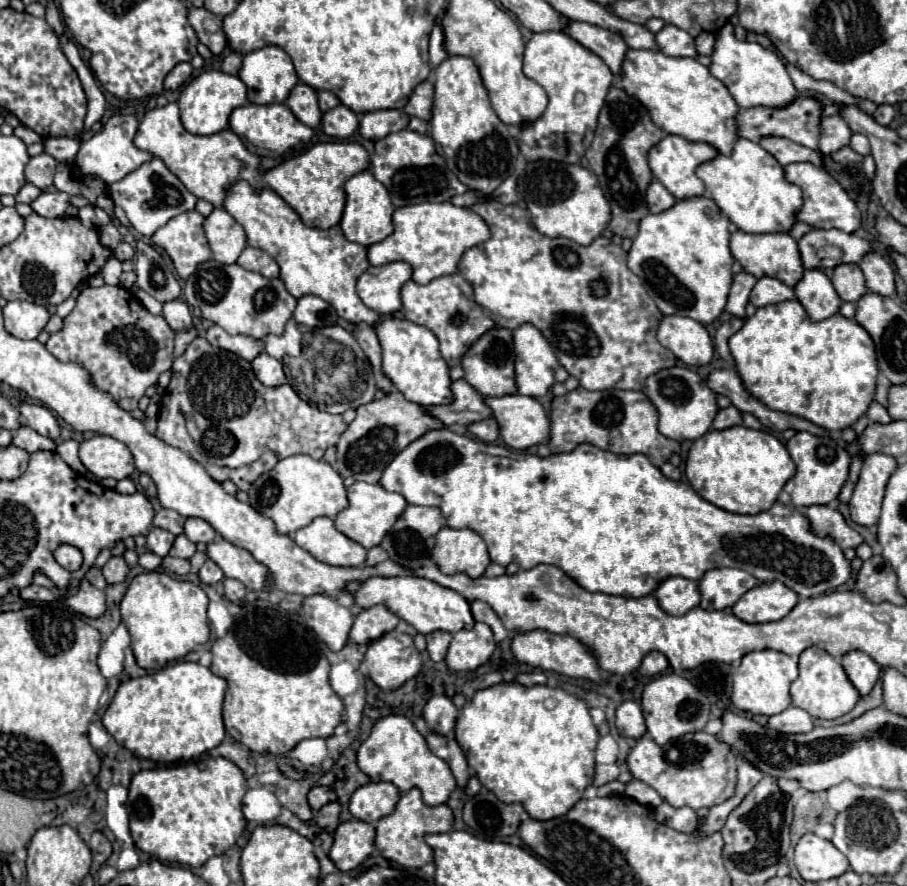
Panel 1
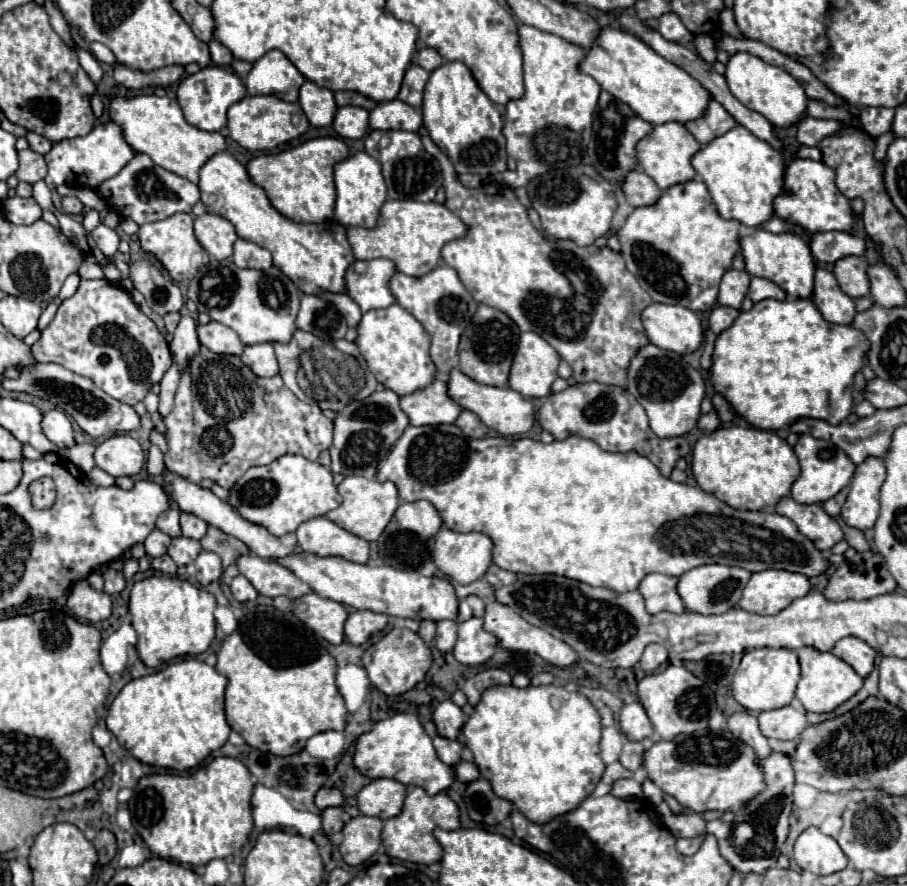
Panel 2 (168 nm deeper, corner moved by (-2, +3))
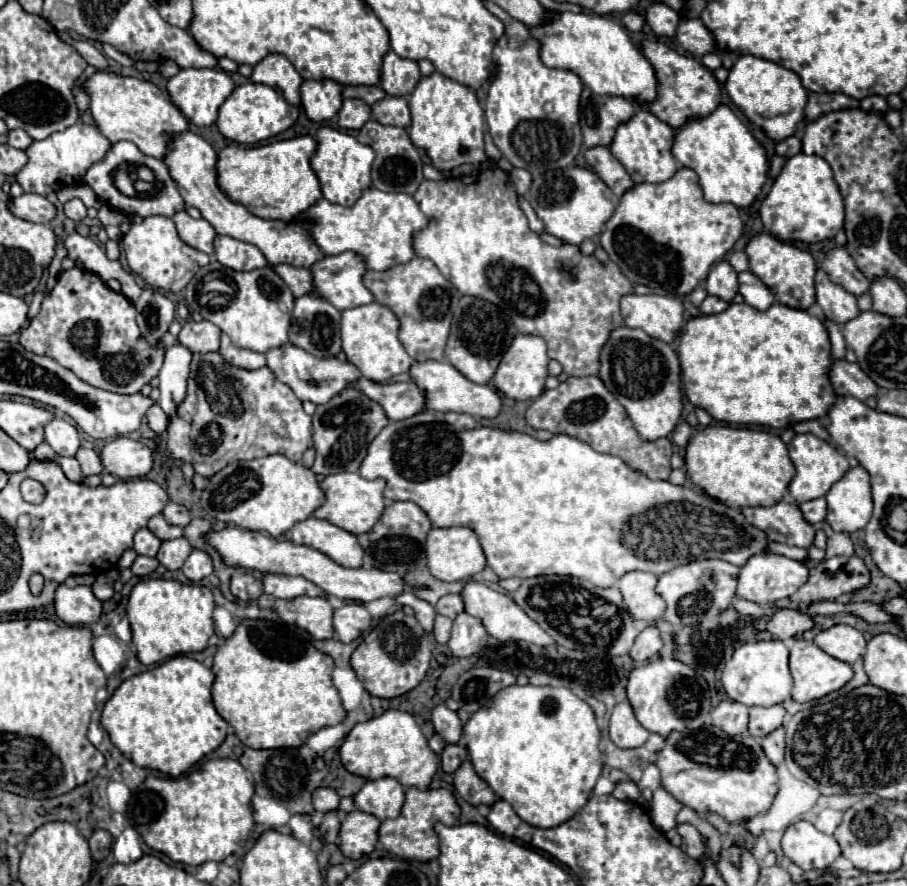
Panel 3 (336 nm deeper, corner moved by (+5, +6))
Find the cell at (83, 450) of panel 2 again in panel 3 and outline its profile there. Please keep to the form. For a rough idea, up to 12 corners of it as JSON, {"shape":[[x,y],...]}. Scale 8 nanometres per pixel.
{"shape":[[80,448],[76,460],[84,476],[102,474],[100,458],[90,448]]}

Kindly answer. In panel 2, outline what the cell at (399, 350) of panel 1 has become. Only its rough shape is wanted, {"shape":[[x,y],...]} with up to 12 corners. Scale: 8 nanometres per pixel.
{"shape":[[397,303],[363,313],[355,345],[397,395],[435,377],[423,325]]}

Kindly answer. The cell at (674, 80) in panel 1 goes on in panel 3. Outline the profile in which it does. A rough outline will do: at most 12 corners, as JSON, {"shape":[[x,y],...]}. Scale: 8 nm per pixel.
{"shape":[[554,12],[542,62],[594,94],[658,98],[656,68],[610,18]]}

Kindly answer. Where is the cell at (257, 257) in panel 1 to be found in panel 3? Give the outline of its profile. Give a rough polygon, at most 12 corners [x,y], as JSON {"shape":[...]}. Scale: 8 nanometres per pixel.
{"shape":[[216,236],[218,262],[232,270],[268,264],[256,246]]}

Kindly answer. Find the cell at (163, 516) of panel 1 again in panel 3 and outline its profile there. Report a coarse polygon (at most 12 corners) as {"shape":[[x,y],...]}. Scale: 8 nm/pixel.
{"shape":[[162,514],[148,520],[160,540],[180,538],[182,528],[168,524]]}

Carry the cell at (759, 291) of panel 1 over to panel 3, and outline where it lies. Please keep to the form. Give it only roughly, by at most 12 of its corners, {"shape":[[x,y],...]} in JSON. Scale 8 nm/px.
{"shape":[[740,272],[740,294],[746,304],[766,310],[774,294],[752,272]]}

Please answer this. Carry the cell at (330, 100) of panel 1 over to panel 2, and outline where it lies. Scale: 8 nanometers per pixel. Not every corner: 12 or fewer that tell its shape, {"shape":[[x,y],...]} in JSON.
{"shape":[[337,91],[337,107],[357,105],[373,109],[377,101],[357,91]]}

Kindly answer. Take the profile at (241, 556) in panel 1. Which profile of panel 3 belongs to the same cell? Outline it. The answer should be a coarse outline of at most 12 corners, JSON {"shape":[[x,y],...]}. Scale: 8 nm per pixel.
{"shape":[[262,574],[264,592],[274,598],[324,596],[306,578]]}

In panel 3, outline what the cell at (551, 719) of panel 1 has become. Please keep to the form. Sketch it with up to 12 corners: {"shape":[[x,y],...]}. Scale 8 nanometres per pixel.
{"shape":[[508,686],[464,724],[476,774],[550,828],[602,772],[568,688]]}

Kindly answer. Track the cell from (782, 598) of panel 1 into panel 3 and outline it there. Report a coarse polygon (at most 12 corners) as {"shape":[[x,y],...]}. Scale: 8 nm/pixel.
{"shape":[[780,554],[740,568],[738,596],[760,606],[790,598],[808,568]]}

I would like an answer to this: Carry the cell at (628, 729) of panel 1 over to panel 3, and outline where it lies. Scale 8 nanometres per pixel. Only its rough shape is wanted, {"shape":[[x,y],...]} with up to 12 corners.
{"shape":[[630,702],[616,704],[610,738],[620,748],[638,748],[650,732],[636,720]]}

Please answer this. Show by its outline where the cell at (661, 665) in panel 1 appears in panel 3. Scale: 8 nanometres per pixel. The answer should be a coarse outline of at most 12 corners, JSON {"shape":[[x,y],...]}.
{"shape":[[646,628],[634,642],[630,658],[646,662],[662,648],[658,628]]}

